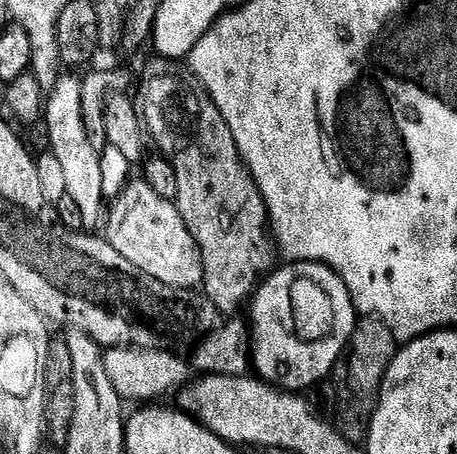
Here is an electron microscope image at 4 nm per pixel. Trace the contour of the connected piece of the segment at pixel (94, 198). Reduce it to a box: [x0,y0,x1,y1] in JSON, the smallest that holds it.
[43,76,107,226]

